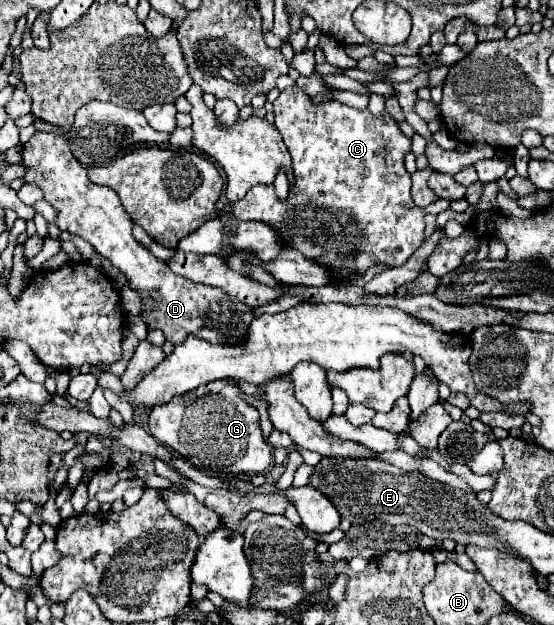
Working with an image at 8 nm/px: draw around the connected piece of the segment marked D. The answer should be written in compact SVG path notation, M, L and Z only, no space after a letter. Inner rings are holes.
M37 131L23 145L23 163L29 167L27 177L39 183L45 193L45 201L57 209L57 227L91 243L97 253L107 257L113 267L125 273L133 289L137 289L143 297L155 299L155 307L143 315L149 329L161 329L167 341L175 345L179 345L191 333L211 343L231 343L243 339L247 333L247 323L253 319L251 307L225 291L219 291L217 287L175 275L167 263L159 261L147 247L137 243L131 235L131 217L123 211L115 191L87 179L87 171L73 157L63 135Z

